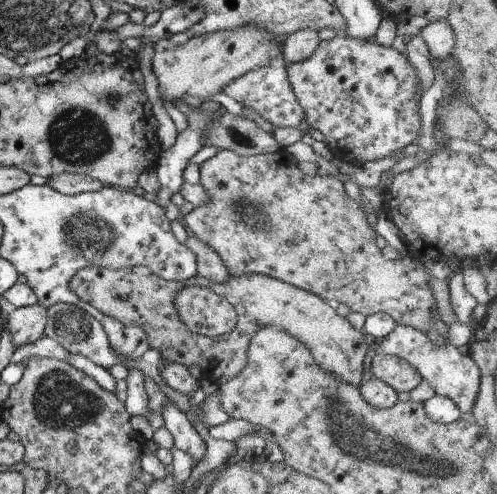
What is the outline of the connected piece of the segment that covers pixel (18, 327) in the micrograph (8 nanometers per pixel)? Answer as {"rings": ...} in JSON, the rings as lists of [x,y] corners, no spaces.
{"rings":[[[37,302],[27,307],[11,308],[6,319],[6,327],[16,348],[43,336],[45,324],[46,308]]]}

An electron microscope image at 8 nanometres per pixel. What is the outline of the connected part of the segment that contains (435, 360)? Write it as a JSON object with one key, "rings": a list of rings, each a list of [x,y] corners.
{"rings":[[[397,325],[378,343],[379,348],[376,350],[378,353],[404,359],[422,377],[422,381],[427,382],[435,395],[449,398],[461,413],[472,410],[478,392],[480,375],[469,354],[460,354],[457,347],[450,347],[446,343],[441,344],[440,347],[433,346],[425,333],[402,325]]]}

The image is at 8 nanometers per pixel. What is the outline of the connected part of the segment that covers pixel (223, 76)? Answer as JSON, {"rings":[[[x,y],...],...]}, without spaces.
{"rings":[[[244,25],[237,29],[219,30],[210,34],[192,37],[184,44],[175,45],[170,40],[153,40],[151,69],[156,79],[157,91],[164,95],[164,100],[174,103],[181,101],[181,96],[211,98],[221,93],[229,82],[244,76],[258,67],[273,63],[281,57],[283,39],[279,41],[264,31]]]}

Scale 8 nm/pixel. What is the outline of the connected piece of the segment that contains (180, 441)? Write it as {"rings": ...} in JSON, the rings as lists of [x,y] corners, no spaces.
{"rings":[[[167,398],[163,404],[164,428],[172,435],[173,447],[198,462],[205,453],[204,442],[173,402]]]}

